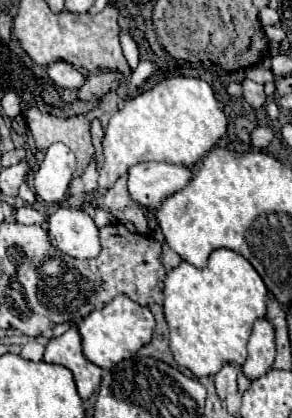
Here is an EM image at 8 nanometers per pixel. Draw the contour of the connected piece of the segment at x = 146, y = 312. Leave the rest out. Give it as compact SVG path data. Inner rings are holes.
M118 295L112 303L108 303L100 311L92 311L80 325L78 331L82 335L82 347L86 359L90 359L94 365L102 369L112 369L120 361L132 357L138 349L150 343L154 333L156 319L148 307L138 305L126 295Z

